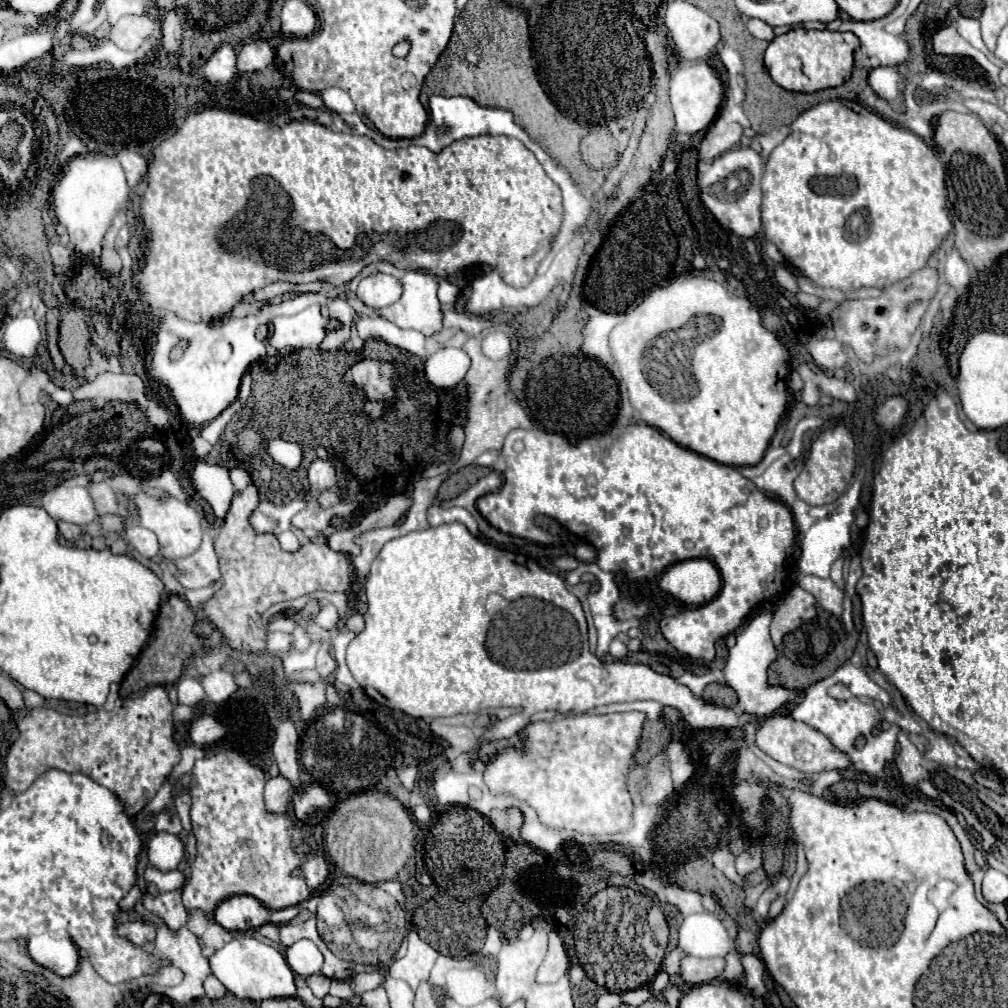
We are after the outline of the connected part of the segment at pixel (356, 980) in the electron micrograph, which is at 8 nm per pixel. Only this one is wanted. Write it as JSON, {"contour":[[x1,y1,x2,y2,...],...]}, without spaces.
{"contour":[[378,971,358,973,358,975,352,977,348,983,350,983,350,987,352,987,352,991,354,991,356,995,362,995,362,993,366,993,366,991,376,989,376,987,382,983,382,977,380,977]]}

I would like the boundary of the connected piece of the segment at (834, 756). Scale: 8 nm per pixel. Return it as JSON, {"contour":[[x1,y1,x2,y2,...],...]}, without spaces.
{"contour":[[772,715,764,721,760,721,758,729,756,729,756,747,760,751,764,751,768,757,772,757,772,759,776,759,776,761,780,761,792,769,798,769,802,773,846,769,850,765,848,757,844,753,840,753,838,749,834,749,822,733,814,731,812,727,808,727,800,721,794,721,788,715]]}

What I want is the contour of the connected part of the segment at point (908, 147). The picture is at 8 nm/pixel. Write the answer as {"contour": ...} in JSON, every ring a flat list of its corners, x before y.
{"contour":[[826,101,810,107,800,113,800,117,790,125,788,137,770,153,764,175,762,175,762,223,766,237,778,247,785,261,796,267,804,277,814,281,820,287,832,287,840,291,860,289,860,287,888,287,900,279,906,279,910,273,926,267,928,257,938,249,944,237,952,231,952,221,948,215,948,199,945,185,945,168,936,157,934,150,926,145,918,135,894,127,884,117,872,113,856,101]]}

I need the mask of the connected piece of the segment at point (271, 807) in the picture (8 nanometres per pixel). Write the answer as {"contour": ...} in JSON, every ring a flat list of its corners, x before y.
{"contour":[[282,775,268,779,266,791,264,791,264,807,272,815,282,815,290,803,292,797,292,785]]}

